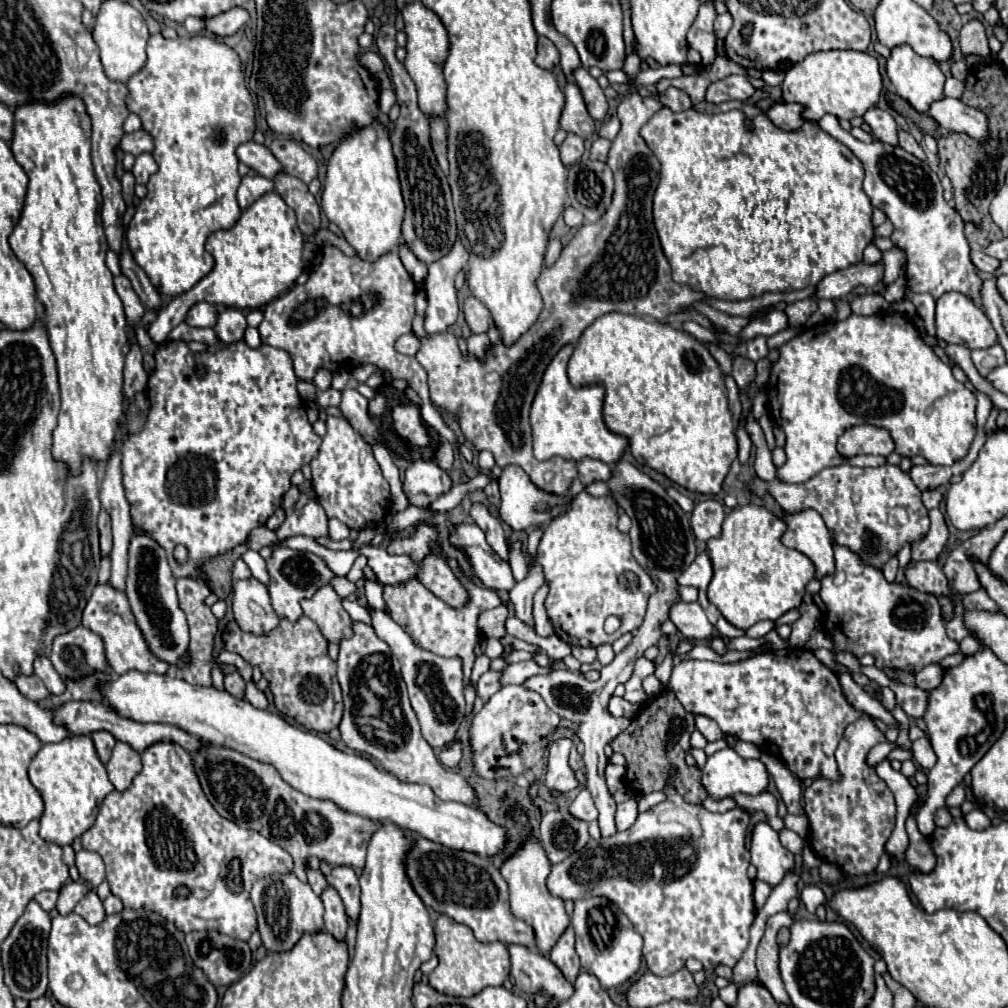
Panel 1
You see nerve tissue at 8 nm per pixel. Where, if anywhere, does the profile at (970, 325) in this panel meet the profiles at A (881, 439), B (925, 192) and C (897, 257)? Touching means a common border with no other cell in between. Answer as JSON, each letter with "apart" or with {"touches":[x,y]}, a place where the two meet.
{"A":"apart","B":{"touches":[960,293]},"C":"apart"}

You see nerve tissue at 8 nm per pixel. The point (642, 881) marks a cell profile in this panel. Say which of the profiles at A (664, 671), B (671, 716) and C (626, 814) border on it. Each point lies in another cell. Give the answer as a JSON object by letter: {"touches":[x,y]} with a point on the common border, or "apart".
{"A":"apart","B":{"touches":[681,795]},"C":{"touches":[631,825]}}

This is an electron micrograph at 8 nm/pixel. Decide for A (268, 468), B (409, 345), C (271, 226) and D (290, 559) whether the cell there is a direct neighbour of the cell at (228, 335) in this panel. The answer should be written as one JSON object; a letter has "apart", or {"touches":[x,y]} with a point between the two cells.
{"A":{"touches":[236,341]},"B":"apart","C":{"touches":[232,307]},"D":"apart"}

